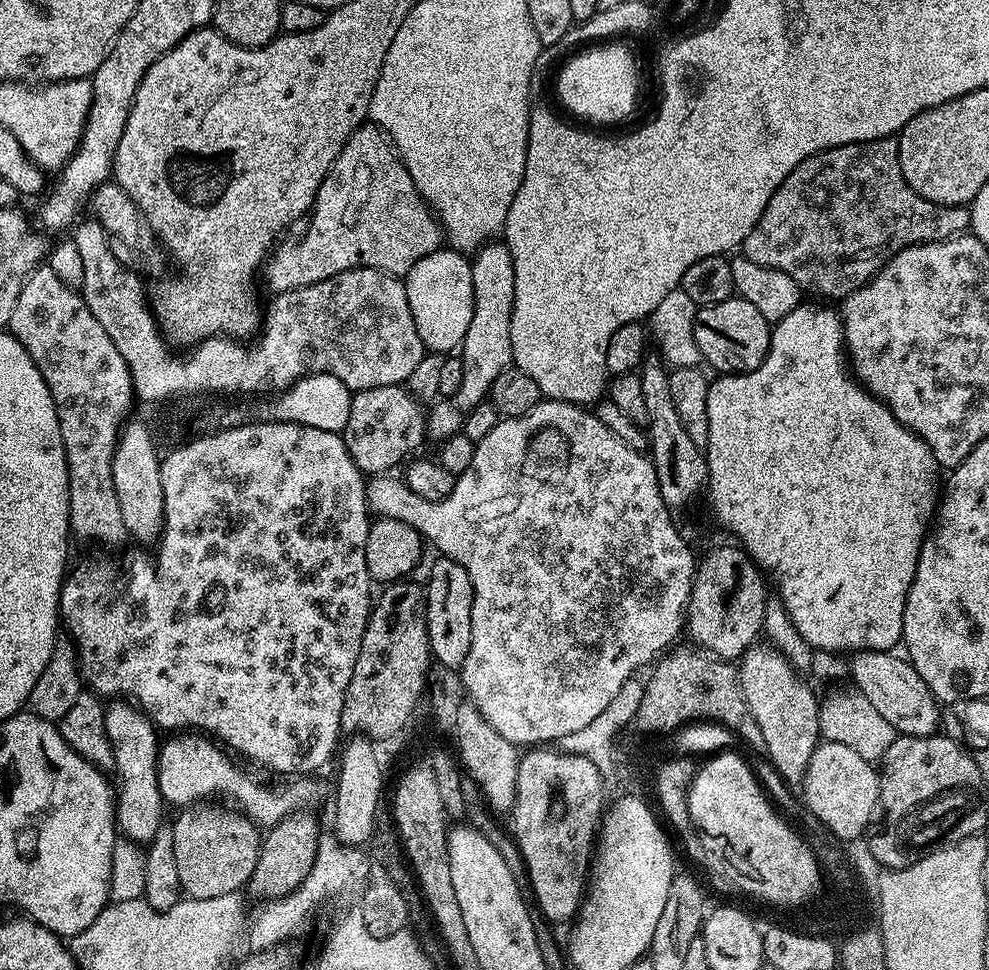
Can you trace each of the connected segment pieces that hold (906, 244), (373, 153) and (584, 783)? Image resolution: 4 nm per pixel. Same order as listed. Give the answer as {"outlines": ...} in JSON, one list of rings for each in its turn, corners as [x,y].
{"outlines":[[[[883,136],[877,140],[867,140],[866,142],[858,142],[857,144],[843,144],[837,148],[828,148],[824,152],[819,152],[810,158],[806,158],[798,166],[794,166],[794,170],[790,170],[790,174],[782,182],[782,186],[778,186],[778,190],[774,190],[770,202],[766,202],[766,210],[762,210],[762,218],[756,223],[754,230],[750,230],[750,234],[744,240],[742,252],[752,262],[756,262],[761,266],[773,267],[774,270],[780,270],[788,274],[791,278],[794,278],[794,282],[805,293],[813,292],[816,295],[813,297],[816,298],[829,296],[830,299],[836,300],[832,302],[840,302],[854,290],[858,290],[864,284],[871,282],[883,270],[885,264],[892,257],[897,256],[903,248],[909,248],[915,244],[929,244],[930,242],[938,242],[939,240],[949,240],[951,236],[967,233],[971,222],[971,211],[965,205],[930,202],[926,198],[922,198],[922,194],[915,192],[908,185],[906,178],[902,174],[899,139]]],[[[371,122],[353,130],[334,158],[322,186],[318,186],[307,220],[308,229],[300,241],[285,239],[269,255],[262,272],[269,293],[305,288],[351,268],[373,268],[404,278],[419,260],[442,247],[436,213],[418,194],[392,141]]],[[[532,746],[519,757],[516,766],[516,797],[510,813],[512,828],[516,831],[516,844],[536,895],[536,904],[548,920],[567,925],[580,911],[584,898],[590,865],[594,859],[594,845],[606,808],[604,800],[605,777],[590,758],[563,752],[556,746]]]]}

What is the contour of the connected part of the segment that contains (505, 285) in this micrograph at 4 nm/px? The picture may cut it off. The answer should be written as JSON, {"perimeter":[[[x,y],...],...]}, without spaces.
{"perimeter":[[[489,242],[471,257],[470,263],[472,266],[472,317],[464,335],[464,342],[458,349],[460,361],[464,363],[462,386],[458,386],[458,390],[451,398],[437,399],[432,404],[433,408],[427,409],[426,436],[429,441],[433,440],[433,442],[445,440],[448,436],[453,436],[455,432],[461,431],[464,426],[464,414],[474,406],[485,403],[486,397],[494,386],[494,378],[498,378],[498,374],[502,374],[502,370],[506,370],[513,363],[510,346],[510,318],[514,306],[514,262],[510,258],[508,245],[503,242]]]}

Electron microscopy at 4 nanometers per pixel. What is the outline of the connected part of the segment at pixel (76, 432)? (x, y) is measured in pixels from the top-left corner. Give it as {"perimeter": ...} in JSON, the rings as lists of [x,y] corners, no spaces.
{"perimeter":[[[47,266],[35,268],[24,280],[7,331],[30,354],[54,398],[68,463],[69,529],[84,540],[122,543],[128,531],[122,522],[118,494],[114,494],[112,459],[120,429],[129,419],[134,393],[130,370],[118,354],[118,346],[90,314],[90,306],[79,291],[66,286]]]}

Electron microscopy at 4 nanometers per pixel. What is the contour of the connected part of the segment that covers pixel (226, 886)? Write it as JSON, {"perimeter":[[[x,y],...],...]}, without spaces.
{"perimeter":[[[197,802],[181,807],[180,817],[171,821],[174,859],[185,897],[193,900],[222,898],[222,894],[240,892],[252,879],[260,853],[262,832],[243,811],[235,811],[215,808],[212,802]]]}

